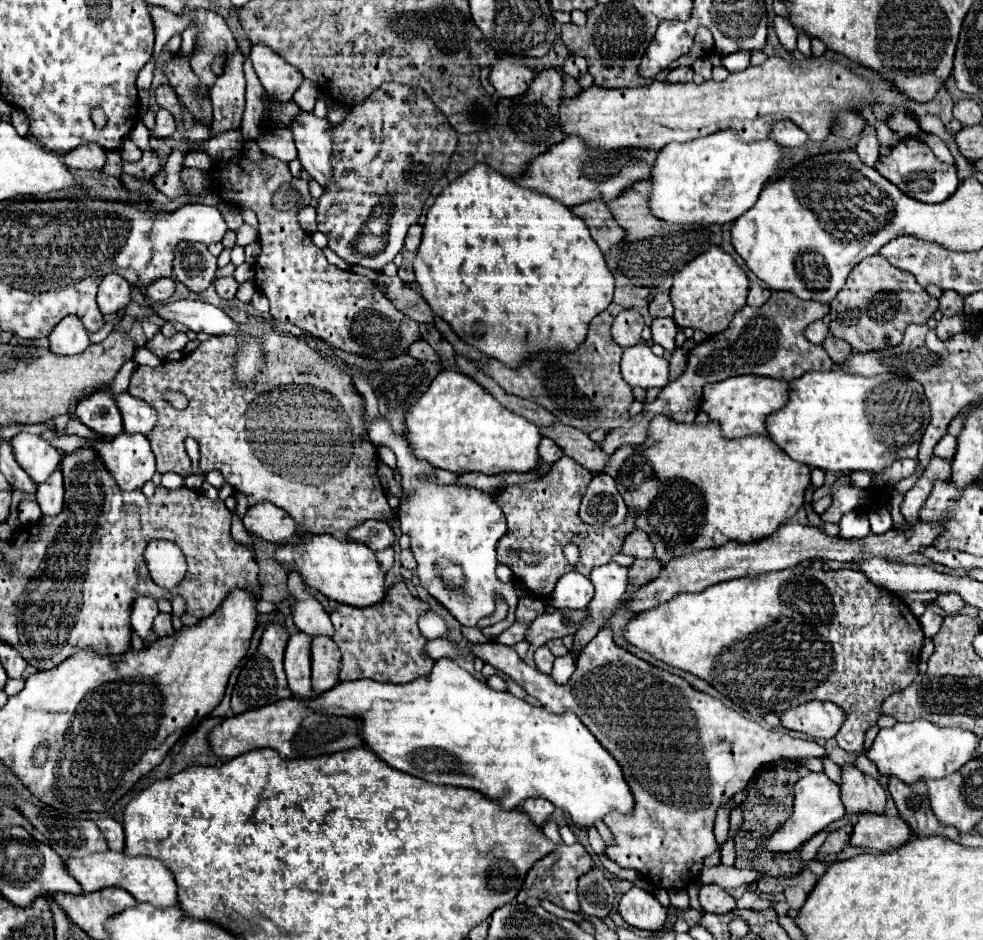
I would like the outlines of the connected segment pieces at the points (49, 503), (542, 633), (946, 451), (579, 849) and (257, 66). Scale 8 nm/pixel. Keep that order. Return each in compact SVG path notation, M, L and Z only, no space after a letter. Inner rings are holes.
M56 469L48 481L40 483L36 489L36 501L42 509L42 515L54 517L62 511L64 505L64 485L62 485L62 473L60 469Z
M556 609L554 613L542 613L530 623L526 631L526 641L530 645L540 647L548 639L562 639L564 635L574 635L584 615L586 615L584 609L582 611Z
M944 435L944 439L934 449L934 455L942 457L942 459L950 459L950 457L954 457L954 451L956 451L956 437Z
M548 821L542 827L542 833L544 833L546 839L550 839L552 843L556 843L556 849L552 853L548 853L546 857L542 857L540 861L534 863L534 867L526 875L526 881L524 881L524 885L522 885L516 901L522 903L528 897L538 897L538 899L548 899L554 905L560 905L560 907L564 907L568 911L578 913L580 907L578 907L578 897L576 897L576 883L578 883L580 875L584 875L584 873L590 871L590 867L594 865L594 861L592 861L592 857L586 853L586 849L580 843L564 845L564 841L560 839L560 833L558 833L558 825L554 821Z
M252 45L250 59L268 97L276 101L290 101L304 79L302 73L266 45Z

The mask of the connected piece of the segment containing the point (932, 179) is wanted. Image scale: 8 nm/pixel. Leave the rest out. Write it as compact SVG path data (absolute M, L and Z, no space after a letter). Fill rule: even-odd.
M910 137L902 139L896 147L892 147L890 155L878 161L876 171L880 171L890 183L894 183L908 197L914 197L916 201L922 201L922 203L942 203L960 185L958 175L956 175L956 165L942 163L940 159L936 159L936 155L926 143L918 139L910 139ZM910 173L916 173L916 175L910 175Z

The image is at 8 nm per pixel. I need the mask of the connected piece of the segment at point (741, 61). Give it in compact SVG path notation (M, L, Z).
M736 51L736 53L730 53L726 57L722 57L722 65L728 69L728 71L744 71L750 63L750 53L748 51Z

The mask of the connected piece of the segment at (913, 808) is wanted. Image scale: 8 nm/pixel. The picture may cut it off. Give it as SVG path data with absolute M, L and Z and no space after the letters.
M890 777L888 791L898 807L900 817L908 821L908 825L912 827L912 831L916 835L942 835L952 841L960 841L958 839L960 833L954 827L942 825L934 817L928 795L926 795L926 785L922 779L908 785L908 783L900 781L898 777Z

